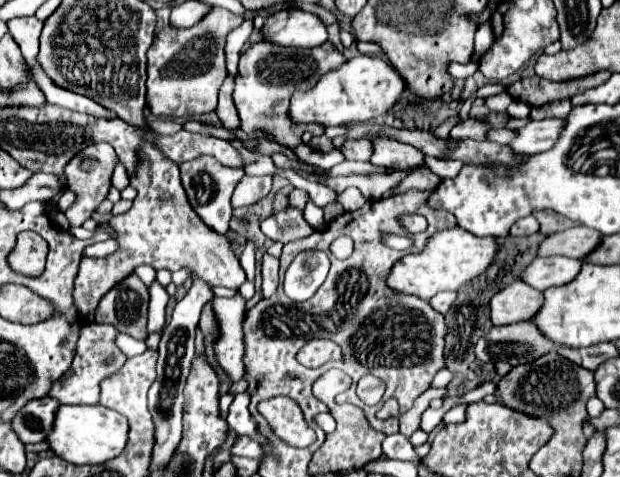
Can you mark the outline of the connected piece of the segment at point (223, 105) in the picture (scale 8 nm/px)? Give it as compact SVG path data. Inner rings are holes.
M227 77L221 91L219 91L219 105L217 105L215 113L225 127L237 129L241 125L241 121L237 119L237 109L235 109L235 103L231 99L231 87L233 87L233 79Z

